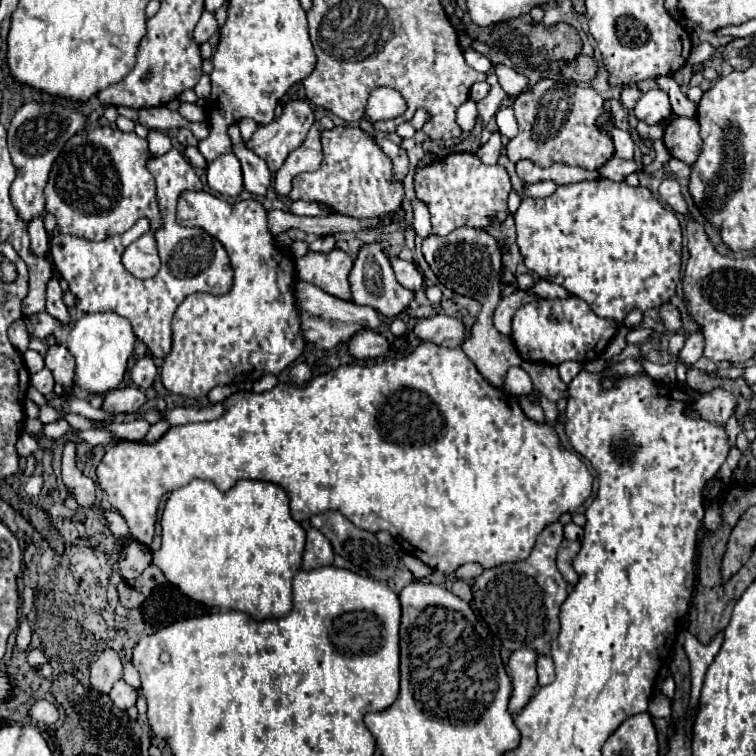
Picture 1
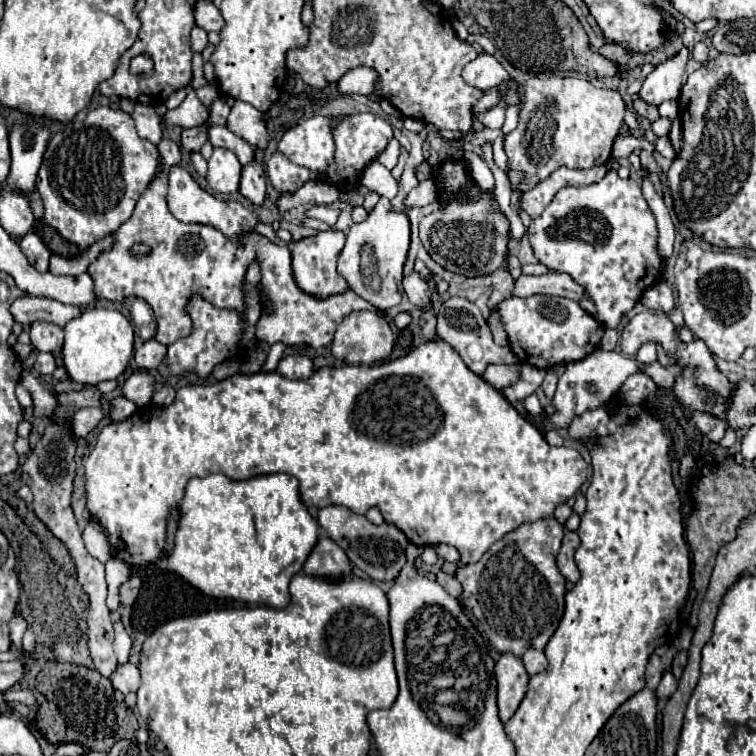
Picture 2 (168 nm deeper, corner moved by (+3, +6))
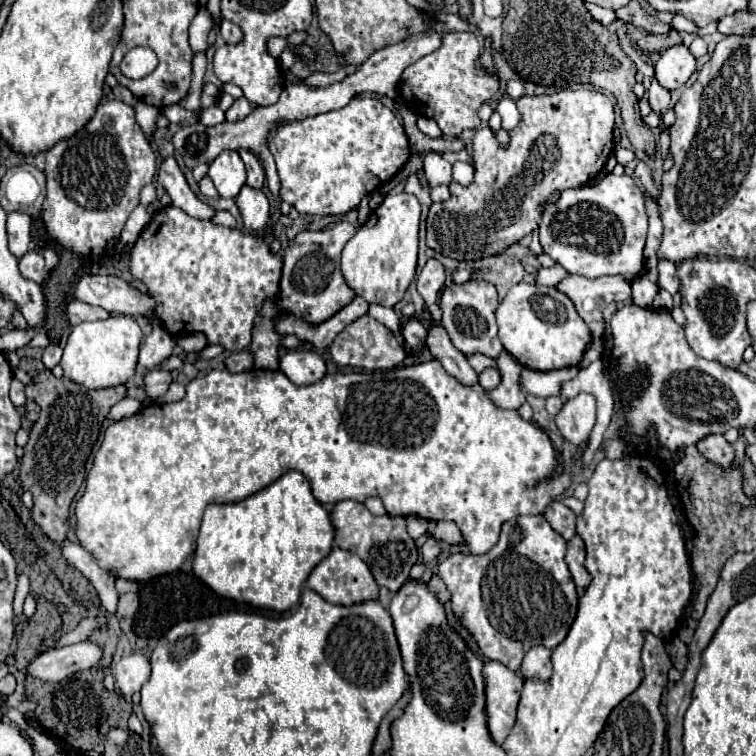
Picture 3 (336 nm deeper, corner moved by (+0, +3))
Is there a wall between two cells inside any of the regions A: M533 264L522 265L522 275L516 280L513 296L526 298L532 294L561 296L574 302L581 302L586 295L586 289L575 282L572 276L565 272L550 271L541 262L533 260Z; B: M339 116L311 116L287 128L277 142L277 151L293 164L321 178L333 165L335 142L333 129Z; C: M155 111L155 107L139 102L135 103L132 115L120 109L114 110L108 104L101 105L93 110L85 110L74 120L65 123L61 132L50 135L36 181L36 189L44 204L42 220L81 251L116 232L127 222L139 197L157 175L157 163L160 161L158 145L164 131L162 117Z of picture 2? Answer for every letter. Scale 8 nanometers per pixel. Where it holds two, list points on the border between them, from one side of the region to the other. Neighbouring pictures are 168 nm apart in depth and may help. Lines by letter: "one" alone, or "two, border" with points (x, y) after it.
A: two, border (549, 271), (542, 274), (522, 274)
B: one
C: two, border (132, 115), (136, 132), (141, 137), (157, 145)

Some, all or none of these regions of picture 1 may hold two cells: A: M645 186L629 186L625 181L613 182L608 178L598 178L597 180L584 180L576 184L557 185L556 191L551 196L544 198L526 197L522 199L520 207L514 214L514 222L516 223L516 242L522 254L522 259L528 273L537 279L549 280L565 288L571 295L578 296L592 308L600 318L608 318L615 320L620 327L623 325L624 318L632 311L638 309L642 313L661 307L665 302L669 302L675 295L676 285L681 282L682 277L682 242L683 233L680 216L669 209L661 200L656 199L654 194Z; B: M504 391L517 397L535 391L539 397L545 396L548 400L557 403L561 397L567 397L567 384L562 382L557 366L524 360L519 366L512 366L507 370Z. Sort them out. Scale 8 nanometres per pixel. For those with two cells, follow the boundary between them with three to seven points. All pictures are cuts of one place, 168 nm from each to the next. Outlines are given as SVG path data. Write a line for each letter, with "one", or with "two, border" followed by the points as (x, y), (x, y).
A: one
B: two, border (519, 366), (527, 373), (533, 390)

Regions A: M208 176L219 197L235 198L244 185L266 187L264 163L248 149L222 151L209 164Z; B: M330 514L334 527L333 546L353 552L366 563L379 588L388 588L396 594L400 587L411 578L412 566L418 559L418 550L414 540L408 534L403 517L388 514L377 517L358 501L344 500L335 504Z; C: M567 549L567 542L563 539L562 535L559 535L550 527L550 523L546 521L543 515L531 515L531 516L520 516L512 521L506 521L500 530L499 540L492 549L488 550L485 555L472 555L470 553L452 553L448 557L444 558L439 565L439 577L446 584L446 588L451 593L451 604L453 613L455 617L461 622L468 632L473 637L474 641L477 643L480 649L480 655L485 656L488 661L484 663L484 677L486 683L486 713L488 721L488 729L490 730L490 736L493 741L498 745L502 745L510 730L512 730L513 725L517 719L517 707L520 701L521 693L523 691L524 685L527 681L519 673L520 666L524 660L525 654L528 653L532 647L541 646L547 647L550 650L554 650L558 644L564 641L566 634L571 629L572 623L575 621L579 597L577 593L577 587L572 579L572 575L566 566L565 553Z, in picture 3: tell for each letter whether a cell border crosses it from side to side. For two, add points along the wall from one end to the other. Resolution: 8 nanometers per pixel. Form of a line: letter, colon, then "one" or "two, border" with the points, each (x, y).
A: two, border (237, 150), (246, 172), (245, 184)
B: one
C: two, border (489, 660), (499, 660), (512, 670), (518, 672)

